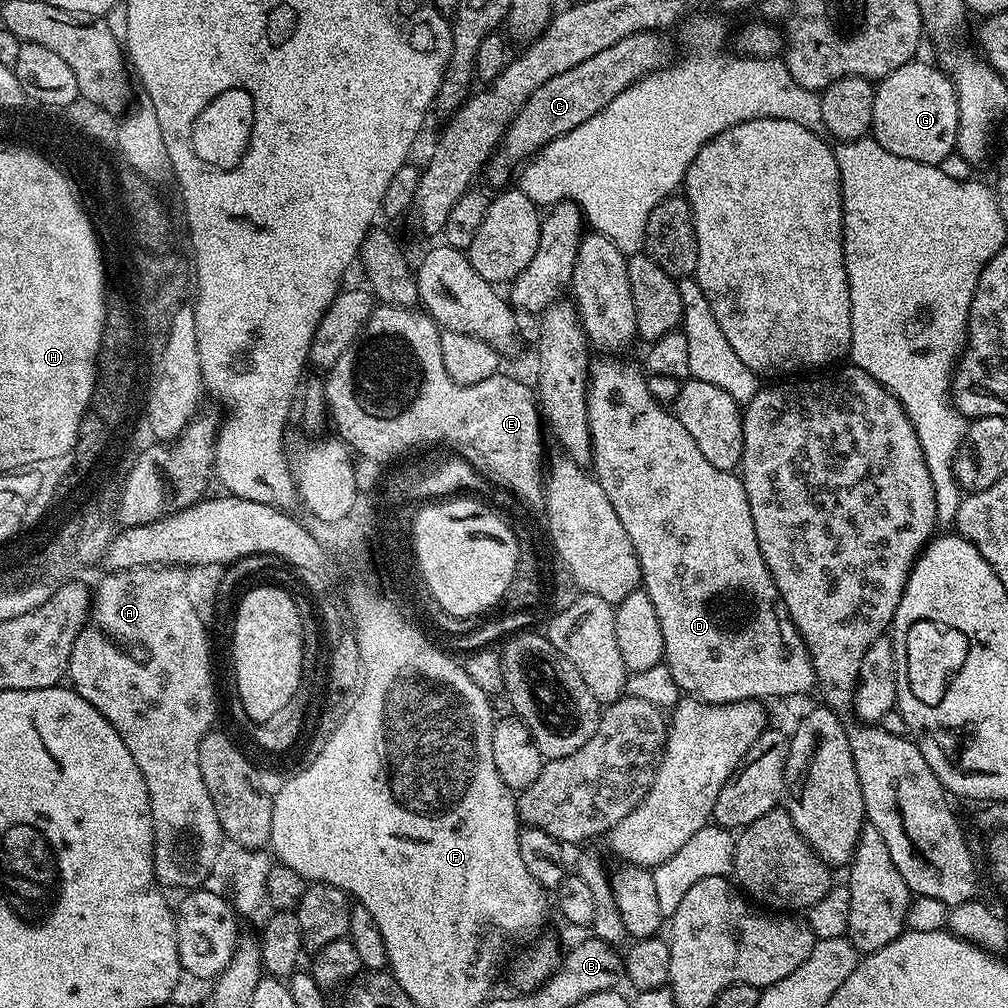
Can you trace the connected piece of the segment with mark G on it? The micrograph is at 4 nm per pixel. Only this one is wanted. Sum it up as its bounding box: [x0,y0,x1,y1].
[870,58,960,166]

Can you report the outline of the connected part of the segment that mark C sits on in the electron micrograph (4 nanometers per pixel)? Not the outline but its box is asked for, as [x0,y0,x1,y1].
[486,32,673,190]

